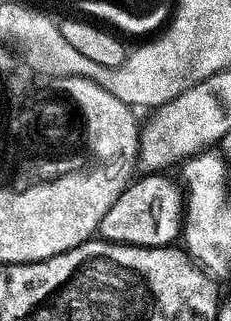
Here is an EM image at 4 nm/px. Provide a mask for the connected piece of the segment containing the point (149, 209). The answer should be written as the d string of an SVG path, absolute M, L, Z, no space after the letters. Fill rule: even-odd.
M150 172L142 177L130 183L112 204L112 212L104 216L98 229L101 241L140 248L174 246L177 238L179 241L184 234L183 187L170 178L162 178L166 176L158 172Z

